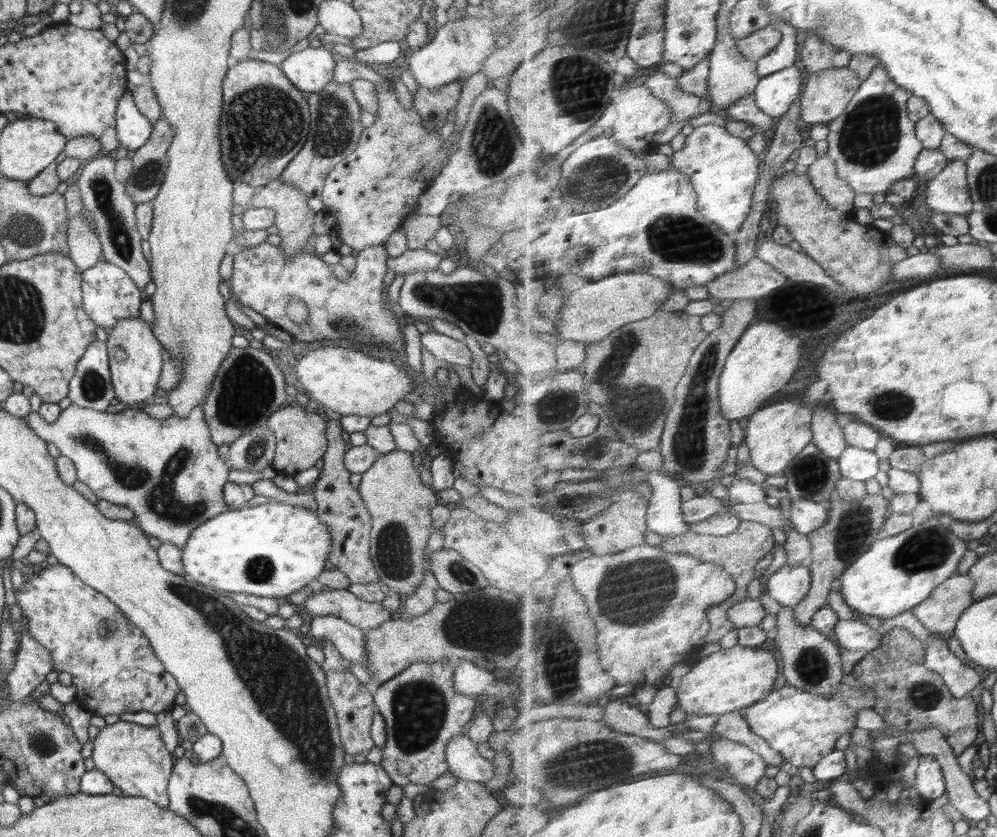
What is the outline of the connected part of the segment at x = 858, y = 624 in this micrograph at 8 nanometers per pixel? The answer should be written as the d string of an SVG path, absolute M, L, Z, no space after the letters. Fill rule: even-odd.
M862 619L841 620L836 625L835 637L849 650L877 650L883 643L882 634Z

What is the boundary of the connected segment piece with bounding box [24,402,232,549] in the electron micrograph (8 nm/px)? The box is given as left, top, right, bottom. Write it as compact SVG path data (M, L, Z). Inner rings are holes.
M206 402L194 407L184 419L172 415L162 421L135 407L108 414L75 405L61 410L59 418L52 424L44 422L37 412L30 412L24 418L40 439L51 442L61 455L72 460L77 480L86 484L98 499L128 508L147 535L182 549L197 526L213 516L232 510L224 503L223 496L230 465L227 456L220 456L218 447L212 443L208 423L204 419L204 404Z

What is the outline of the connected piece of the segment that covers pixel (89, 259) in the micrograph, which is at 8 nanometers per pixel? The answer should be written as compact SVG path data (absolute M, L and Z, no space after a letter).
M80 215L73 216L67 223L69 257L81 270L94 266L102 256L101 242L91 224Z

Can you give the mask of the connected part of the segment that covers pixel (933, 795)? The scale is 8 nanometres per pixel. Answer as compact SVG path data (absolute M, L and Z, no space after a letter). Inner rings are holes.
M934 754L923 755L917 770L916 786L922 797L936 800L942 798L947 791L947 780L942 763Z

